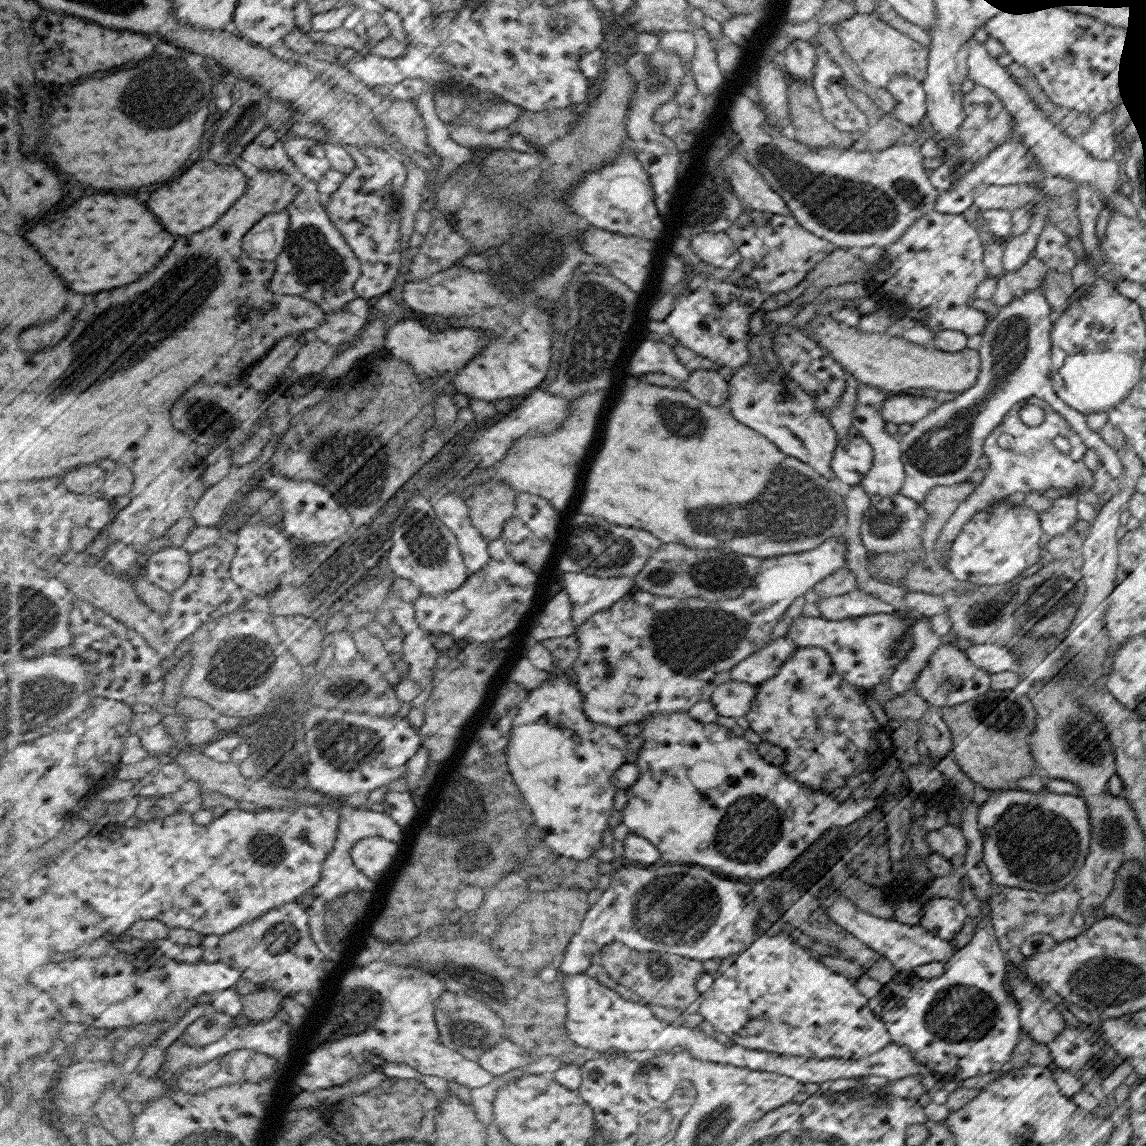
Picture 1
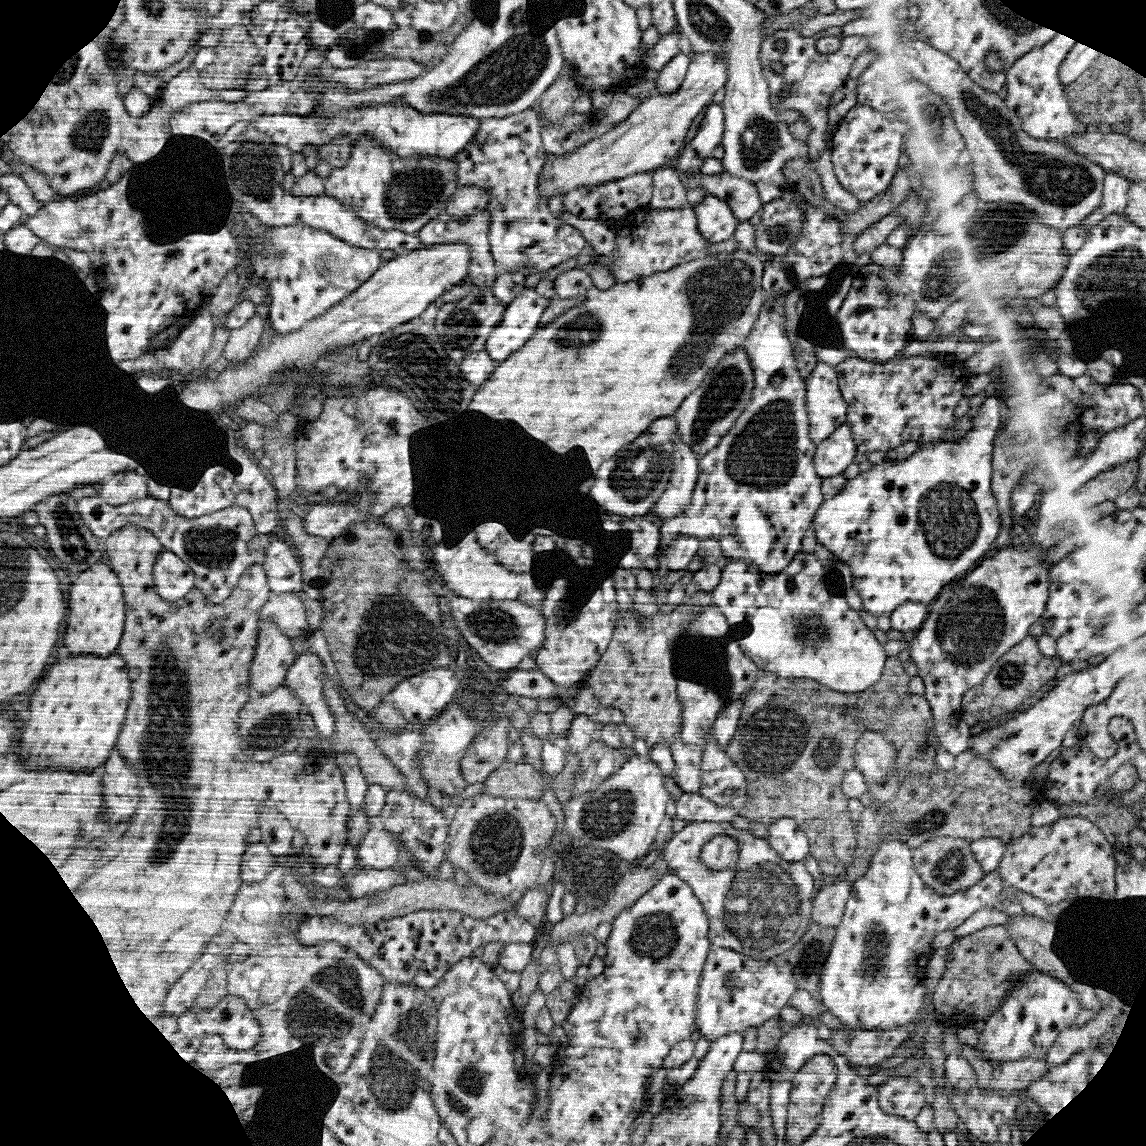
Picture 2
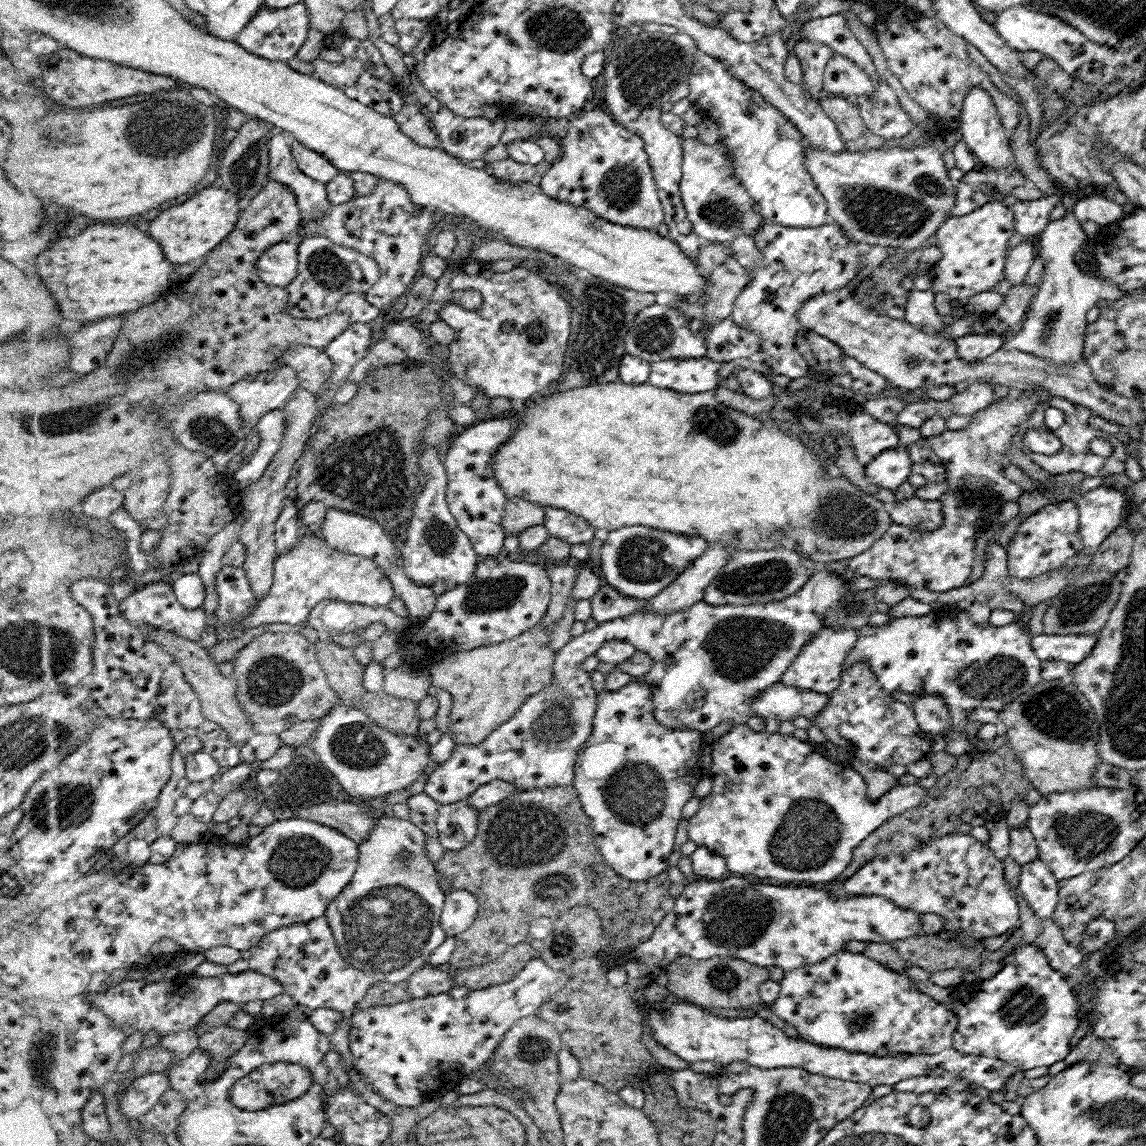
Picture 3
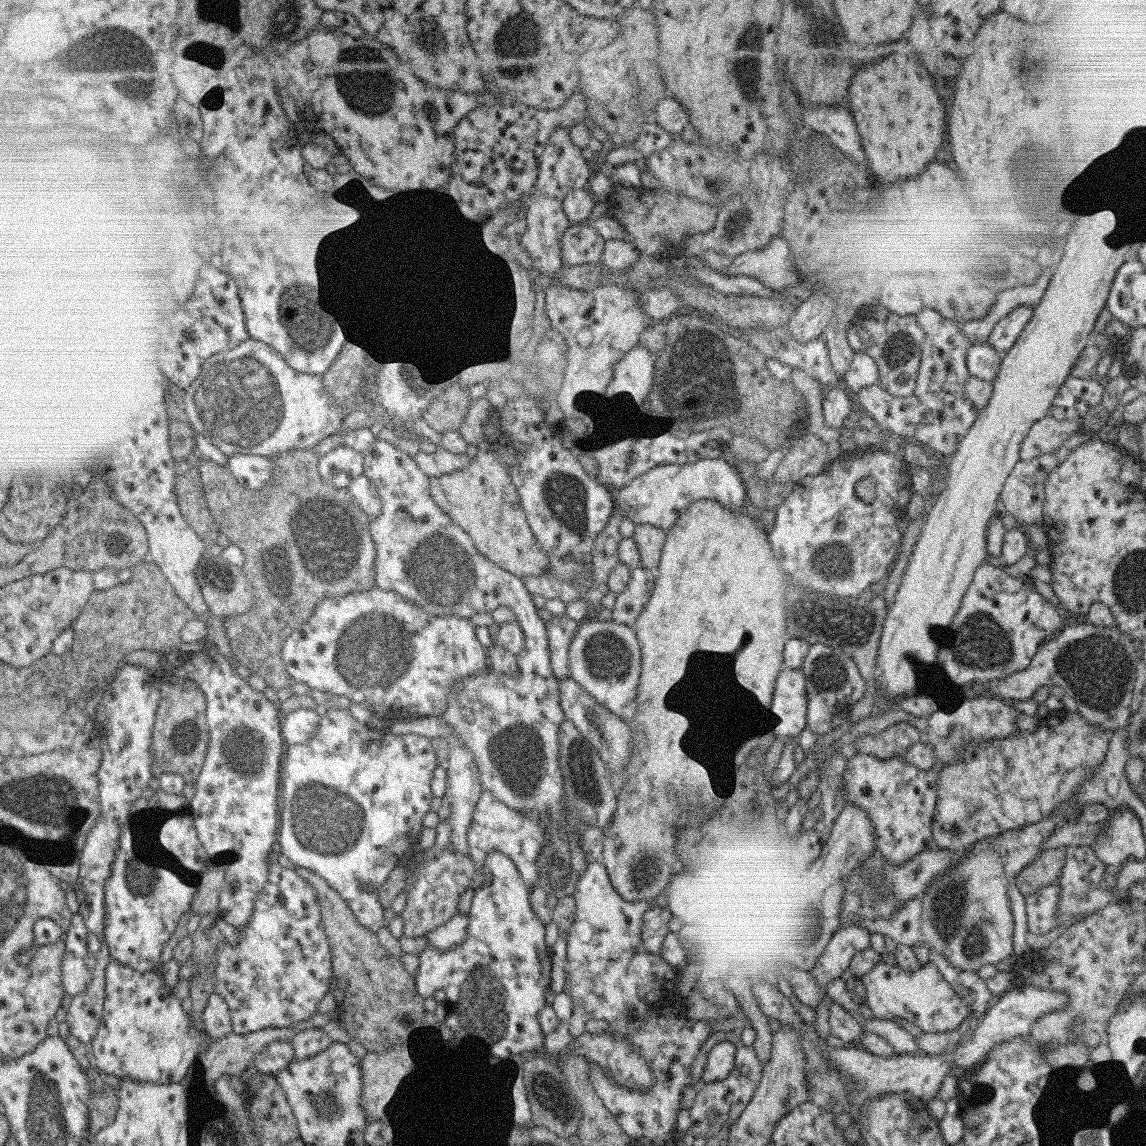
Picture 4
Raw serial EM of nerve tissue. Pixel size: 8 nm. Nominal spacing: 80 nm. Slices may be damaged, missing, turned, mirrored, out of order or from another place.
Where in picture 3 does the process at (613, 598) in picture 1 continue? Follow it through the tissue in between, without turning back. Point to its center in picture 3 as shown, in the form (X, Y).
(689, 590)

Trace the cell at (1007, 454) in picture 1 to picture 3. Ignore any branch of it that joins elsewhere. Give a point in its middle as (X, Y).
(1075, 435)

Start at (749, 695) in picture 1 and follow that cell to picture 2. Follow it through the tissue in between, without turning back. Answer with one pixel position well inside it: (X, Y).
(836, 454)

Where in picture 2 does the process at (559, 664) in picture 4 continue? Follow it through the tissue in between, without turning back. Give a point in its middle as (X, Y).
(644, 535)

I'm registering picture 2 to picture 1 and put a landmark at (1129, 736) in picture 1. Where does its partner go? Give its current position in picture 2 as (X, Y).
(1083, 144)

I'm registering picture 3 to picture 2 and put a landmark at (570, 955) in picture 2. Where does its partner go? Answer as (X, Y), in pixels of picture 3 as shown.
(229, 809)

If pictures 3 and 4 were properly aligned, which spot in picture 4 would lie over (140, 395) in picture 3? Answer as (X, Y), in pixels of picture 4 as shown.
(773, 157)

